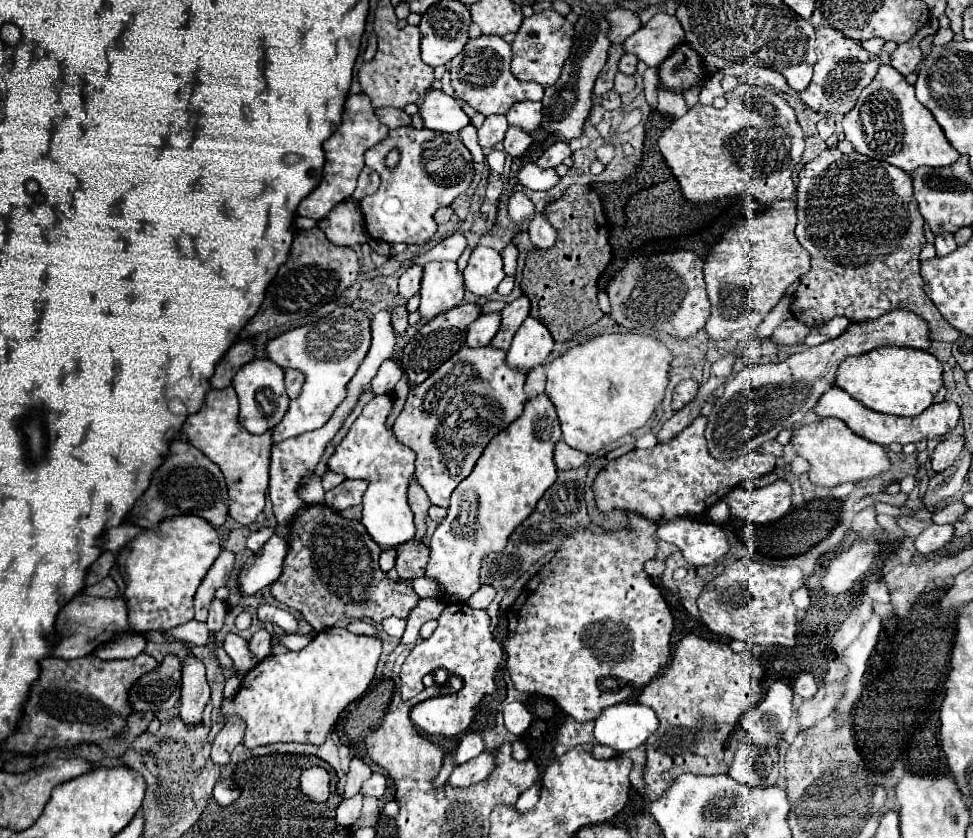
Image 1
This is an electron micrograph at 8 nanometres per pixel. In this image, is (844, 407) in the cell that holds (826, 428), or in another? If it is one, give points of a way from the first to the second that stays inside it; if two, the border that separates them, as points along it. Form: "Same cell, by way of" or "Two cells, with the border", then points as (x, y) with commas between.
Two cells, with the border (820, 418), (841, 419), (851, 428), (853, 433), (864, 437), (866, 440), (873, 441), (874, 444), (887, 447)

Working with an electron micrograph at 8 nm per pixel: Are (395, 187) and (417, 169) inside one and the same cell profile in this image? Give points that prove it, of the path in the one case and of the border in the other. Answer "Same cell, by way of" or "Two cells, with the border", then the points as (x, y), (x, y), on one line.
Same cell, by way of (410, 183)

